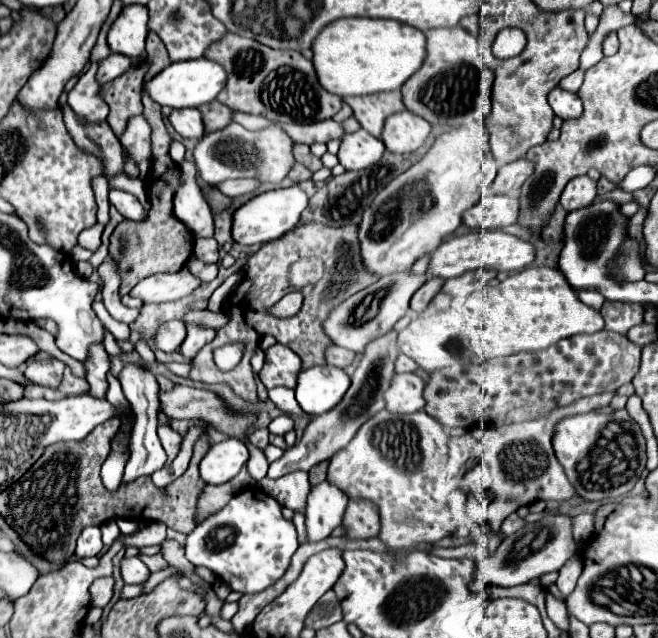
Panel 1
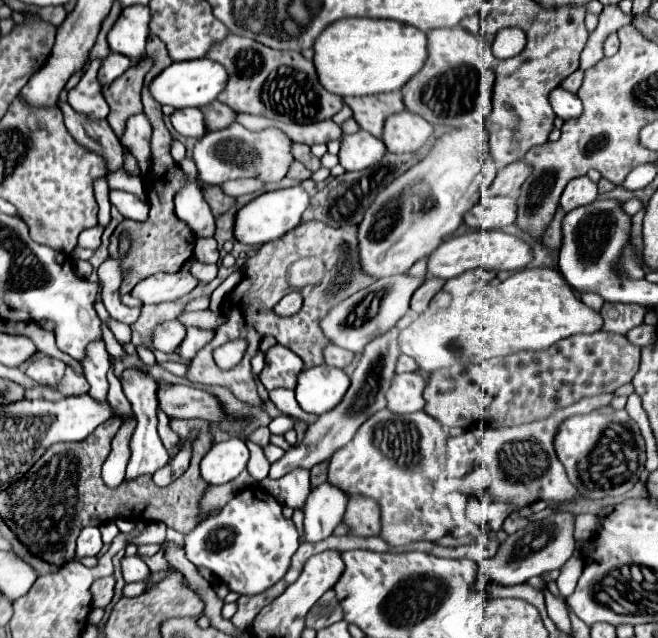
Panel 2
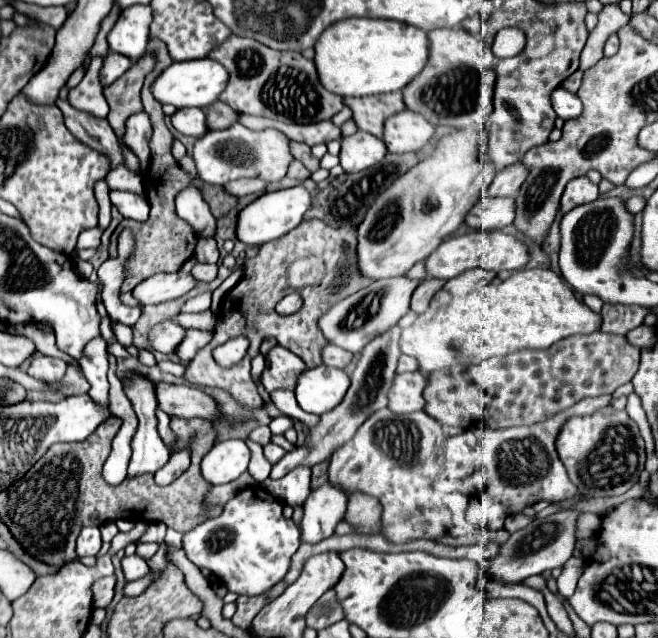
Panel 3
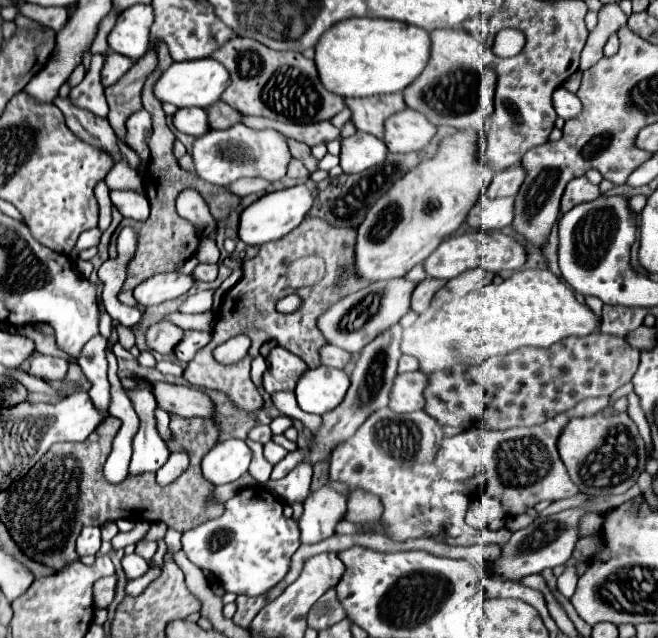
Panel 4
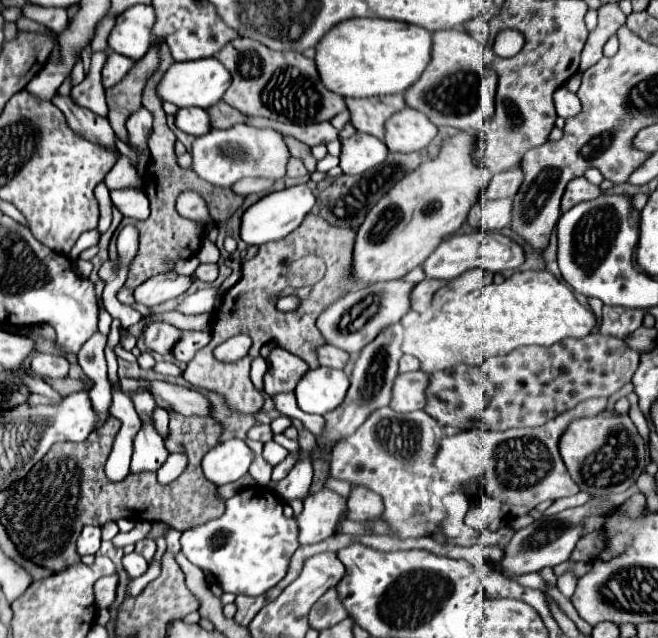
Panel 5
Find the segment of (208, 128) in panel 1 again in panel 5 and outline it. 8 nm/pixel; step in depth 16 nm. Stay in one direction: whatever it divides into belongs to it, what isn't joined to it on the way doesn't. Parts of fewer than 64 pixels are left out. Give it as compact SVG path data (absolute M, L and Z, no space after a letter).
M218 102L212 108L206 108L210 120L212 120L212 128L232 128L234 124L240 124L246 120L246 116L242 112L236 112L232 106Z

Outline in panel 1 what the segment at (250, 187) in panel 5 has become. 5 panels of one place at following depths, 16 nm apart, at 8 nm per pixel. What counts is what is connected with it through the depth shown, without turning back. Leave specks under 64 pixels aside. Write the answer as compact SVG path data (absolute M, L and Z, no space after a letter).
M228 180L228 182L220 182L216 184L216 188L224 194L224 196L240 196L244 192L252 192L260 182L256 180Z

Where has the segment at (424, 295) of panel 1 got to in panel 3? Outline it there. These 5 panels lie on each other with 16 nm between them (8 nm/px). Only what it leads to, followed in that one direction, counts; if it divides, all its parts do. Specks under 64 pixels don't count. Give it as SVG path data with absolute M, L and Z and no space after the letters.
M426 278L412 294L412 310L414 312L424 312L432 300L432 296L442 290L444 282L440 278Z

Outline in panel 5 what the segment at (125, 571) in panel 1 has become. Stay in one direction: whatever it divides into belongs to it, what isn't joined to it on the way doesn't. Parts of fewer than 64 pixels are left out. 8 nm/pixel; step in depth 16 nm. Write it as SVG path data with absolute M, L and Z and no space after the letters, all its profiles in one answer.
M136 552L126 554L122 558L122 564L124 564L124 570L128 572L130 578L138 578L138 576L142 576L148 570L148 562L140 554L136 554Z

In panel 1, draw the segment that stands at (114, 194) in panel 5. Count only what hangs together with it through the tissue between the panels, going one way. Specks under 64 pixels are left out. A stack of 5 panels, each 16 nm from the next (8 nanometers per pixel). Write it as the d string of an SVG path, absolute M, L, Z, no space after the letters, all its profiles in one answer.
M110 190L110 204L116 206L116 210L126 219L142 220L144 218L144 208L140 206L138 198L130 192Z

